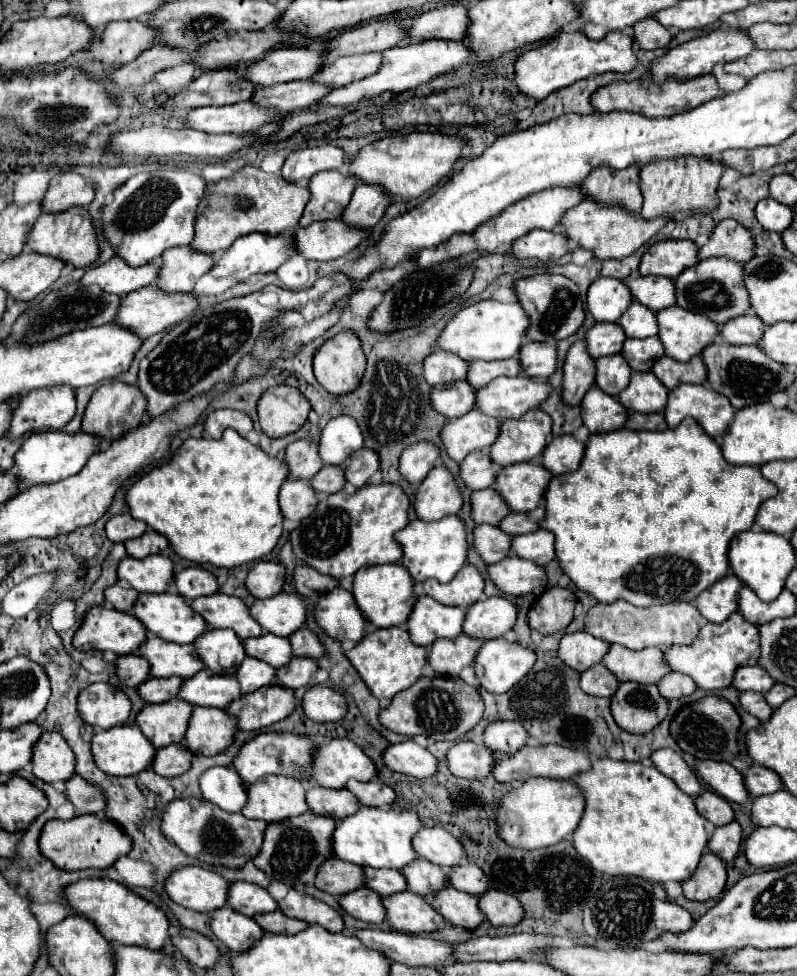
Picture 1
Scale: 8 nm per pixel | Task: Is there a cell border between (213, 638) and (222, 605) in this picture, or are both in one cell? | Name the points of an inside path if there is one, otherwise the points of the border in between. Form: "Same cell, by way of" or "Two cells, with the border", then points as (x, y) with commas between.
Two cells, with the border (207, 628), (231, 629), (233, 632), (236, 632), (236, 635), (243, 642)

